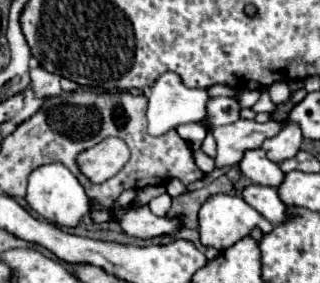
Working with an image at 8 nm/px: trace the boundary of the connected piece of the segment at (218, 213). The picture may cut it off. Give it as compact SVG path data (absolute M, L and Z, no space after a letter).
M215 194L199 210L199 234L203 246L213 246L217 250L227 250L241 238L245 238L253 228L259 227L264 234L272 231L273 226L255 208L251 208L241 196Z

